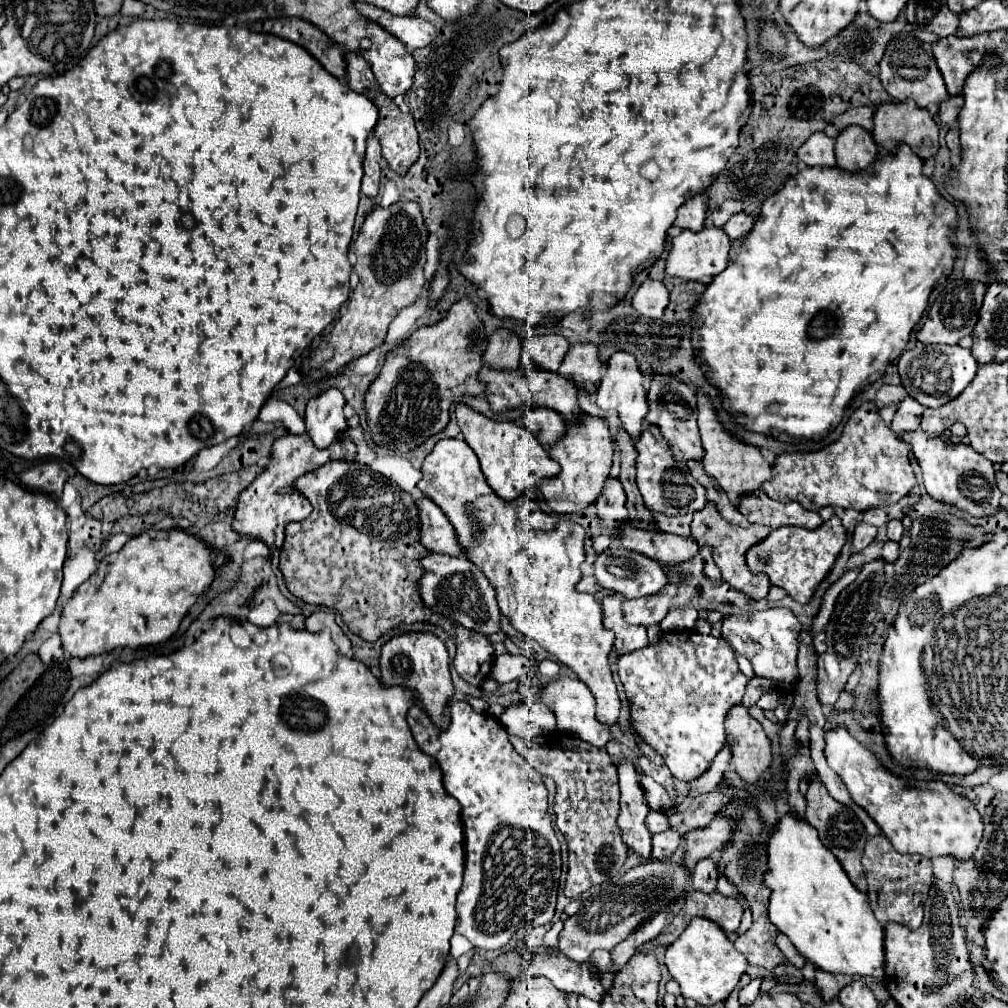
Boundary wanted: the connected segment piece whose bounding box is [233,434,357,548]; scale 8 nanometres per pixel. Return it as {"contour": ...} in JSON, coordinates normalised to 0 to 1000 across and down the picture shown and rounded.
{"contour":[[[299,431],[299,433],[279,433],[273,437],[271,440],[271,448],[269,448],[269,460],[263,464],[261,470],[257,470],[239,490],[235,506],[233,506],[233,518],[231,524],[243,532],[249,534],[257,534],[263,540],[267,540],[269,544],[279,544],[281,542],[281,530],[283,530],[283,522],[287,518],[295,518],[301,516],[303,512],[309,510],[309,502],[307,496],[291,482],[295,472],[301,472],[305,468],[311,468],[318,462],[322,462],[324,458],[330,456],[342,456],[342,458],[352,458],[354,456],[354,442],[350,437],[346,437],[344,433],[334,435],[334,438],[330,438],[326,444],[322,446],[314,446],[314,442],[311,442],[311,437],[307,435],[307,431]]]}

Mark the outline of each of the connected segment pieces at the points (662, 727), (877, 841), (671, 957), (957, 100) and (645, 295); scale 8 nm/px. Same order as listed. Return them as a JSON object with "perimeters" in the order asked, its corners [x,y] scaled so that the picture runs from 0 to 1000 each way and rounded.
{"perimeters":[[[[689,625],[658,627],[654,637],[616,651],[612,661],[626,694],[630,724],[660,752],[670,772],[693,772],[717,742],[717,714],[721,704],[735,696],[743,675],[733,665],[727,643],[707,629],[699,631]]],[[[870,827],[858,837],[856,859],[862,875],[862,885],[860,885],[862,899],[868,911],[876,919],[882,915],[890,915],[902,921],[914,919],[916,899],[926,873],[924,853],[914,851],[912,847],[892,847],[890,843],[886,843],[886,837],[878,831],[878,827]]],[[[688,911],[676,929],[662,938],[660,958],[668,972],[674,974],[678,990],[688,990],[691,996],[705,998],[725,986],[735,966],[741,962],[741,952],[735,944],[729,942],[727,935],[721,931],[715,919],[711,919],[711,915]]],[[[941,95],[938,101],[934,101],[932,105],[932,111],[930,111],[930,117],[936,121],[936,123],[941,123],[945,125],[947,119],[949,119],[949,113],[955,105],[955,97],[953,95]]],[[[640,278],[628,294],[628,306],[636,313],[642,313],[646,317],[656,315],[662,302],[664,302],[664,288],[660,286],[658,280],[650,278]]]]}

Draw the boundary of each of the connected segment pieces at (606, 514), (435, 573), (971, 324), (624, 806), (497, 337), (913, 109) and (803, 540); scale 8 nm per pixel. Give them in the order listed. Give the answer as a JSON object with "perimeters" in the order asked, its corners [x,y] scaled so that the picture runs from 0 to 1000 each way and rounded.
{"perimeters":[[[[604,472],[600,476],[600,488],[596,488],[596,494],[592,494],[590,502],[596,514],[596,520],[602,524],[602,528],[610,526],[608,520],[624,514],[622,504],[620,504],[620,488],[614,474]]],[[[424,548],[424,552],[420,552],[416,558],[420,563],[420,571],[414,577],[414,583],[422,601],[426,601],[432,609],[447,613],[449,617],[465,625],[471,625],[477,629],[495,627],[497,607],[493,603],[489,583],[471,560],[467,560],[459,552],[453,554],[453,552],[434,550],[434,548]]],[[[945,278],[939,282],[934,282],[926,288],[924,304],[918,315],[918,321],[910,329],[910,337],[916,341],[949,341],[955,333],[961,333],[969,321],[971,306],[975,300],[975,294],[979,290],[979,282],[971,278]]],[[[626,756],[614,758],[614,780],[616,780],[616,808],[614,821],[618,835],[630,843],[636,851],[646,849],[646,825],[640,819],[640,812],[646,806],[640,784],[636,780],[636,766]]],[[[495,325],[483,339],[479,357],[487,365],[513,365],[517,361],[517,337],[513,331]]],[[[902,99],[902,101],[876,101],[874,105],[870,105],[866,119],[868,119],[866,137],[878,149],[888,151],[894,141],[900,141],[916,159],[930,153],[930,147],[932,147],[932,125],[924,117],[924,113],[918,107],[912,107],[906,99]]],[[[826,510],[820,518],[814,520],[814,524],[809,524],[809,526],[801,526],[793,522],[773,522],[771,526],[765,526],[765,530],[757,538],[751,538],[743,544],[743,550],[739,550],[739,556],[745,567],[761,569],[763,575],[775,581],[787,595],[799,599],[809,587],[809,581],[824,565],[828,554],[832,552],[838,540],[838,534],[840,534],[840,528],[832,512]]]]}

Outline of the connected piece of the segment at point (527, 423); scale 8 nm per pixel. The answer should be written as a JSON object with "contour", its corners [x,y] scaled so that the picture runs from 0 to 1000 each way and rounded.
{"contour":[[[545,405],[522,406],[518,411],[518,419],[523,427],[527,427],[527,431],[531,431],[531,435],[539,442],[549,440],[561,429],[561,419],[557,411]]]}

